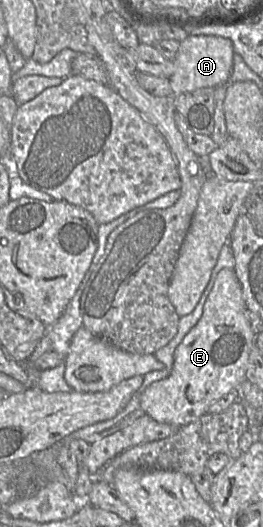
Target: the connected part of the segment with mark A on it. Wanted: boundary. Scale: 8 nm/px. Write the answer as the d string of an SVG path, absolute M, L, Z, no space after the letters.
M212 35L187 36L180 42L174 60L174 71L170 77L174 97L200 88L227 85L233 68L234 55L230 39Z

